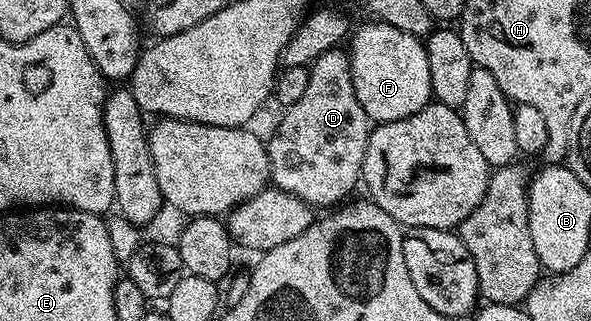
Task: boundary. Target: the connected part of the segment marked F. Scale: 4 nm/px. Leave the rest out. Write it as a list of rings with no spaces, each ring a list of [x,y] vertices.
[[[370,20],[368,24],[358,33],[356,30],[347,45],[359,107],[363,107],[373,123],[407,119],[430,104],[433,97],[431,71],[427,71],[427,51],[422,38],[382,21]]]

